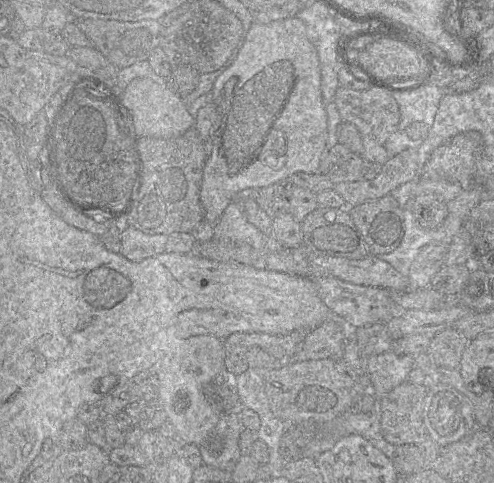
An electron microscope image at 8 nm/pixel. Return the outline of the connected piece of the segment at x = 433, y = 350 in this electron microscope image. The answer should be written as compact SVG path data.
M453 327L438 332L431 338L426 353L438 366L458 369L464 350L470 342Z

